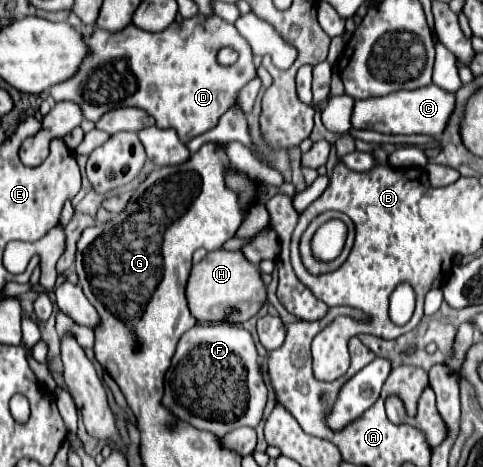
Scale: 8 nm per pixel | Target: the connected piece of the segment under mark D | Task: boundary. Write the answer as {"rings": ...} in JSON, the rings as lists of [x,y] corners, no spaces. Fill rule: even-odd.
{"rings":[[[195,16],[191,20],[183,20],[183,24],[171,24],[169,28],[161,32],[147,32],[137,28],[135,24],[129,24],[121,32],[105,32],[95,30],[93,36],[87,40],[93,56],[85,60],[81,72],[73,76],[73,80],[65,80],[65,84],[57,84],[51,88],[51,98],[61,100],[73,100],[81,106],[83,116],[91,122],[97,122],[105,112],[121,106],[137,106],[147,110],[155,118],[157,128],[175,128],[181,142],[189,142],[191,138],[205,134],[207,130],[215,128],[219,118],[235,104],[239,90],[253,80],[255,66],[253,66],[253,54],[249,44],[243,40],[243,36],[237,32],[233,24],[225,24],[219,16]],[[231,46],[239,52],[239,60],[233,66],[221,66],[217,62],[217,48]]]}

